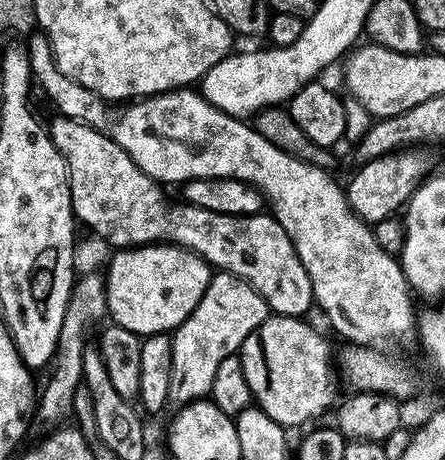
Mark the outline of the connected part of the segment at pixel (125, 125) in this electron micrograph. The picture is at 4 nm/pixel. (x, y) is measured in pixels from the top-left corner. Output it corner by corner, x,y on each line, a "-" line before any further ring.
34,33
29,36
28,50
30,53
30,74
33,82
42,86
44,94
50,98
50,103
55,108
57,114
68,117
72,121
80,121
84,125
94,127
98,131
106,131
111,139
116,141
116,145
120,145
120,149
124,149
124,153
128,153
128,157
132,157
132,161
144,173
148,173
148,177
155,179
160,185
166,183
179,183
185,185
193,181
193,179
235,179
236,181
244,181
248,185
252,185
262,194
263,200
268,204
269,210
272,212
274,220
282,226
284,233
288,233
288,237
292,241
292,245
296,249
296,253
300,257
300,261
304,265
304,269
308,273
308,277
312,281
312,293
314,294
314,302
317,310
322,310
326,314
326,319
346,338
345,342
350,345
359,347
376,347
379,349
391,349
390,347
406,347
410,342
416,339
416,310
414,311
415,300
412,298
410,286
406,284
406,278
402,272
401,262
395,256
384,253
384,249
380,249
380,245
376,245
376,237
374,236
371,224
366,223
355,213
350,207
349,201
346,200
346,192
336,180
330,176
331,172
325,167
317,167
315,163
306,163
302,159
292,157
288,153
284,153
280,149
276,149
276,145
272,145
272,141
268,141
268,137
260,137
260,133
245,119
237,119
234,115
224,113
220,109
216,109
206,100
197,90
194,89
175,89
172,91
163,91
160,95
151,95
149,97
139,98
137,101
131,102
122,111
122,115
118,115
110,123
110,111
107,100
100,98
96,93
92,93
88,89
84,89
84,85
80,85
76,81
72,81
72,77
64,77
64,73
60,73
60,69
56,69
54,64
54,54
50,48
50,42
46,40
46,36
41,33

